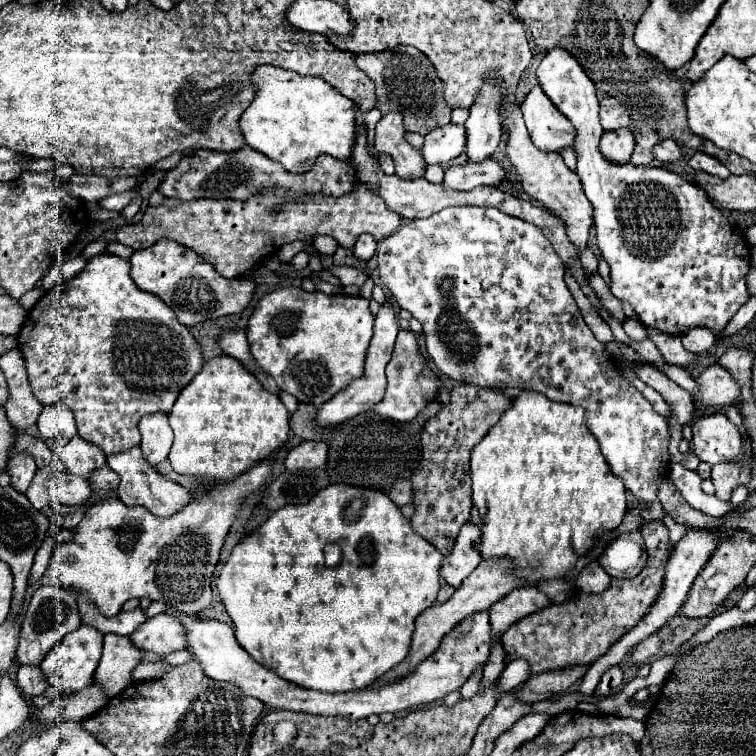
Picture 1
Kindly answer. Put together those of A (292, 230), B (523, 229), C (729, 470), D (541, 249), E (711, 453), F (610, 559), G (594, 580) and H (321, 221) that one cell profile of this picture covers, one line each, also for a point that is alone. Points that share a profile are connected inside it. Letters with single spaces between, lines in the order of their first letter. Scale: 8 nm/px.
A H
B D
C
E
F
G

